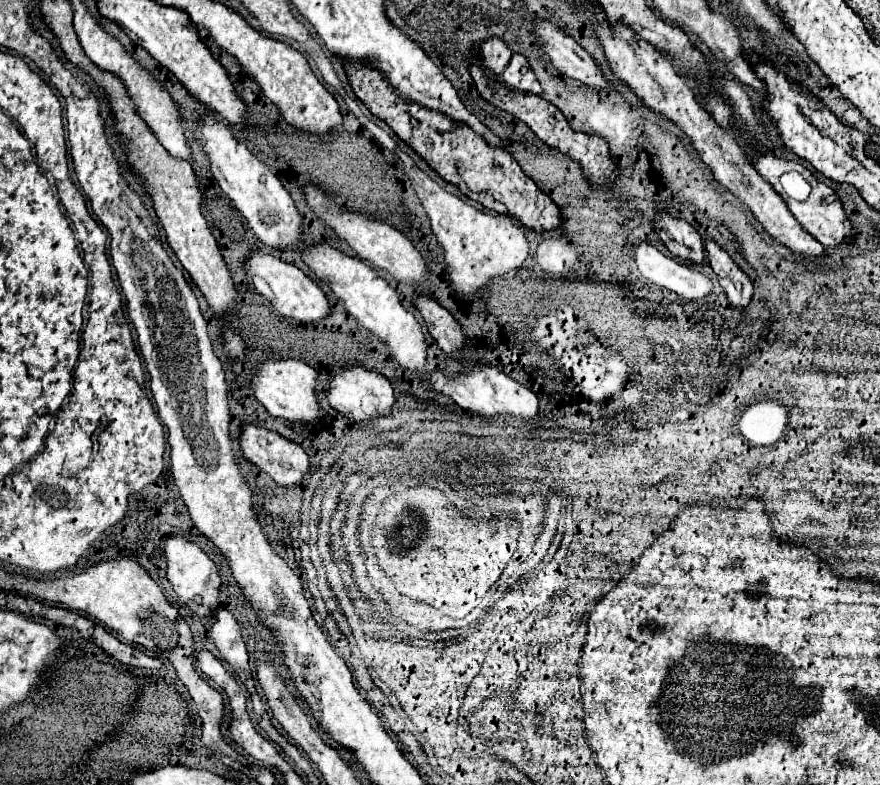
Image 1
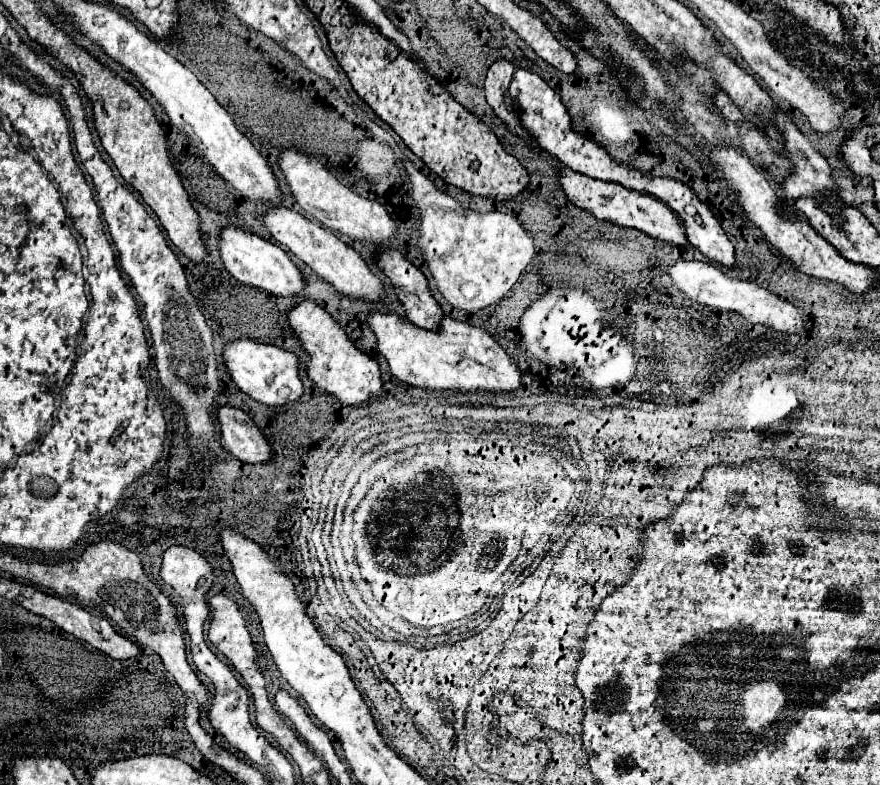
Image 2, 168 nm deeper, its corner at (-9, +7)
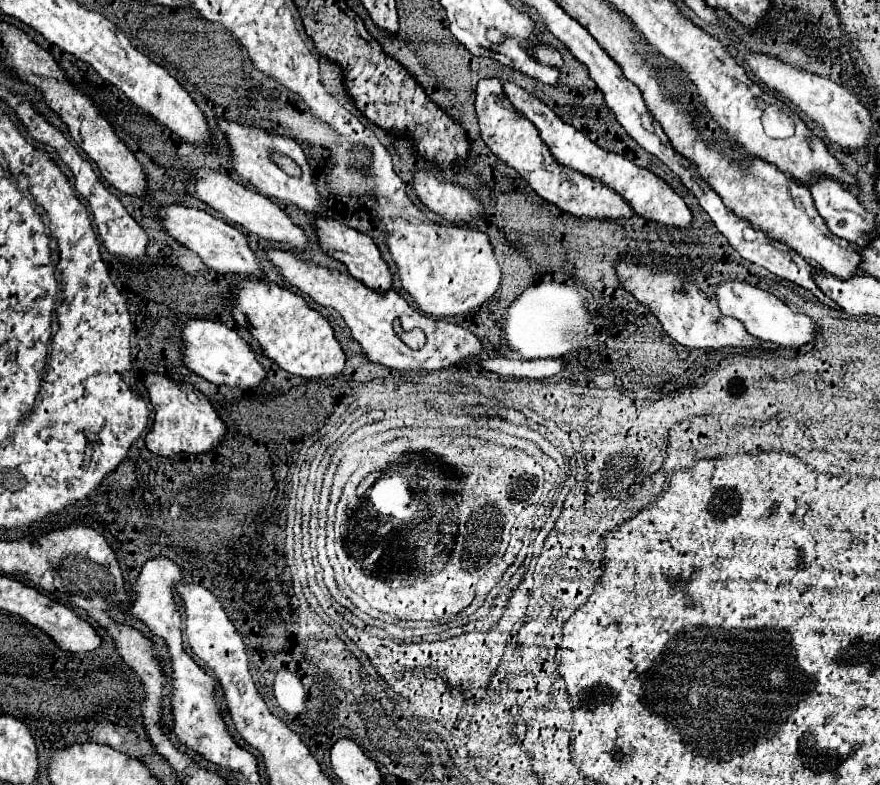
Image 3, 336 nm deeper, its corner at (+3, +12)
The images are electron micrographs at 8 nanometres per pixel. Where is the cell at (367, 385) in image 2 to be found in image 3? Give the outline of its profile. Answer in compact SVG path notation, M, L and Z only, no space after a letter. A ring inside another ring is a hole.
M241 281L237 283L237 291L235 291L235 297L231 299L233 303L233 317L245 325L241 321L241 313L247 315L247 321L251 325L251 333L253 337L261 343L263 347L263 353L267 357L271 357L283 371L291 373L291 375L297 375L297 377L303 377L303 379L321 379L321 377L339 377L345 369L345 353L335 337L335 331L333 327L329 325L329 321L315 309L311 309L307 305L307 301L285 289L285 287L279 287L275 283L263 283L263 281Z

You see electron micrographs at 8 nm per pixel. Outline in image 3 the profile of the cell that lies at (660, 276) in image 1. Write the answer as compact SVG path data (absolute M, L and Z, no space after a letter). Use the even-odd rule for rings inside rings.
M727 279L727 281L721 281L715 285L715 299L717 299L717 305L723 315L731 315L731 317L739 319L745 325L745 329L761 341L797 349L815 339L815 323L807 315L791 311L791 307L787 303L783 303L775 295L771 295L759 287L753 287L743 281Z

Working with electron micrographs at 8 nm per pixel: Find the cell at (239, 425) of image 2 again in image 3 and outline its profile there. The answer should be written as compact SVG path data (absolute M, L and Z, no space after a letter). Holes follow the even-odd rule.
M153 373L145 377L145 387L149 391L149 399L155 409L155 425L145 437L145 445L153 453L159 453L165 457L181 453L181 451L209 453L227 437L225 421L213 409L209 399L201 391L197 391L193 385L187 383L187 387L183 387L163 375Z

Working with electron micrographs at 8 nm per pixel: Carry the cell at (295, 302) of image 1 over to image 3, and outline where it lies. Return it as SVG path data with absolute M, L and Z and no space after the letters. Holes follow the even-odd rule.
M173 205L173 207L165 207L159 211L159 217L163 219L163 227L167 229L167 233L183 243L185 247L189 247L191 251L195 251L203 263L221 273L221 275L247 275L247 277L259 277L263 273L263 267L257 261L255 251L249 245L249 239L245 233L241 233L237 227L209 215L207 211L201 209L189 209L183 205Z

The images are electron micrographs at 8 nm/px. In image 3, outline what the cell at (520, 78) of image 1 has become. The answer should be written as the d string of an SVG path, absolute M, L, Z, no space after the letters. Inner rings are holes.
M505 81L503 83L503 93L511 101L511 105L515 109L519 109L539 129L541 139L545 141L545 145L549 147L549 151L553 153L557 163L561 163L563 167L581 171L581 173L585 173L585 175L589 175L593 179L599 179L603 185L611 187L625 201L629 201L629 205L635 209L637 215L641 215L641 217L645 217L649 221L655 221L655 223L665 225L665 227L679 227L679 229L691 227L691 223L693 223L691 209L687 207L685 199L679 193L675 193L673 187L665 179L657 177L655 173L651 173L647 169L637 167L635 163L631 163L623 155L617 155L617 153L601 149L597 143L593 143L587 135L577 131L573 125L563 123L555 115L555 111L551 107L547 107L541 99L537 99L531 93L527 93L523 87L515 85L513 81Z

